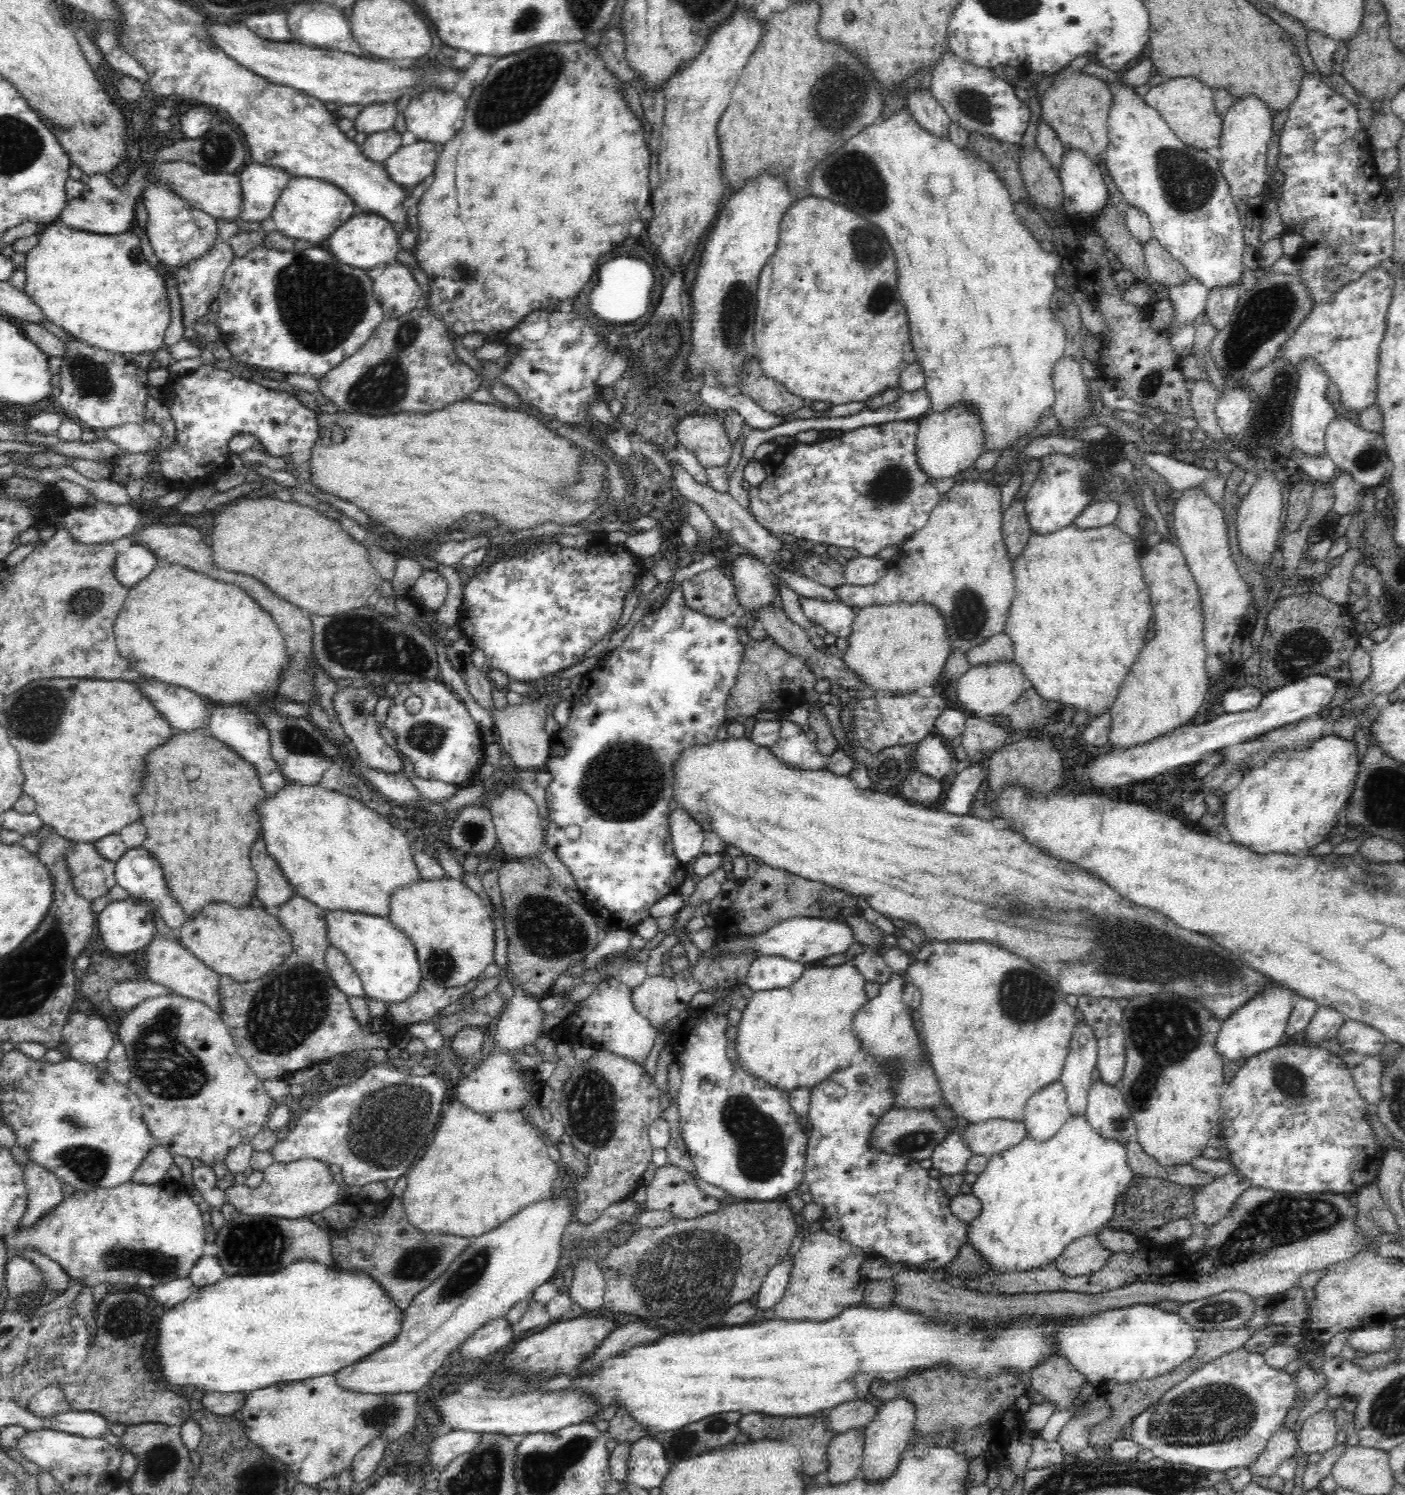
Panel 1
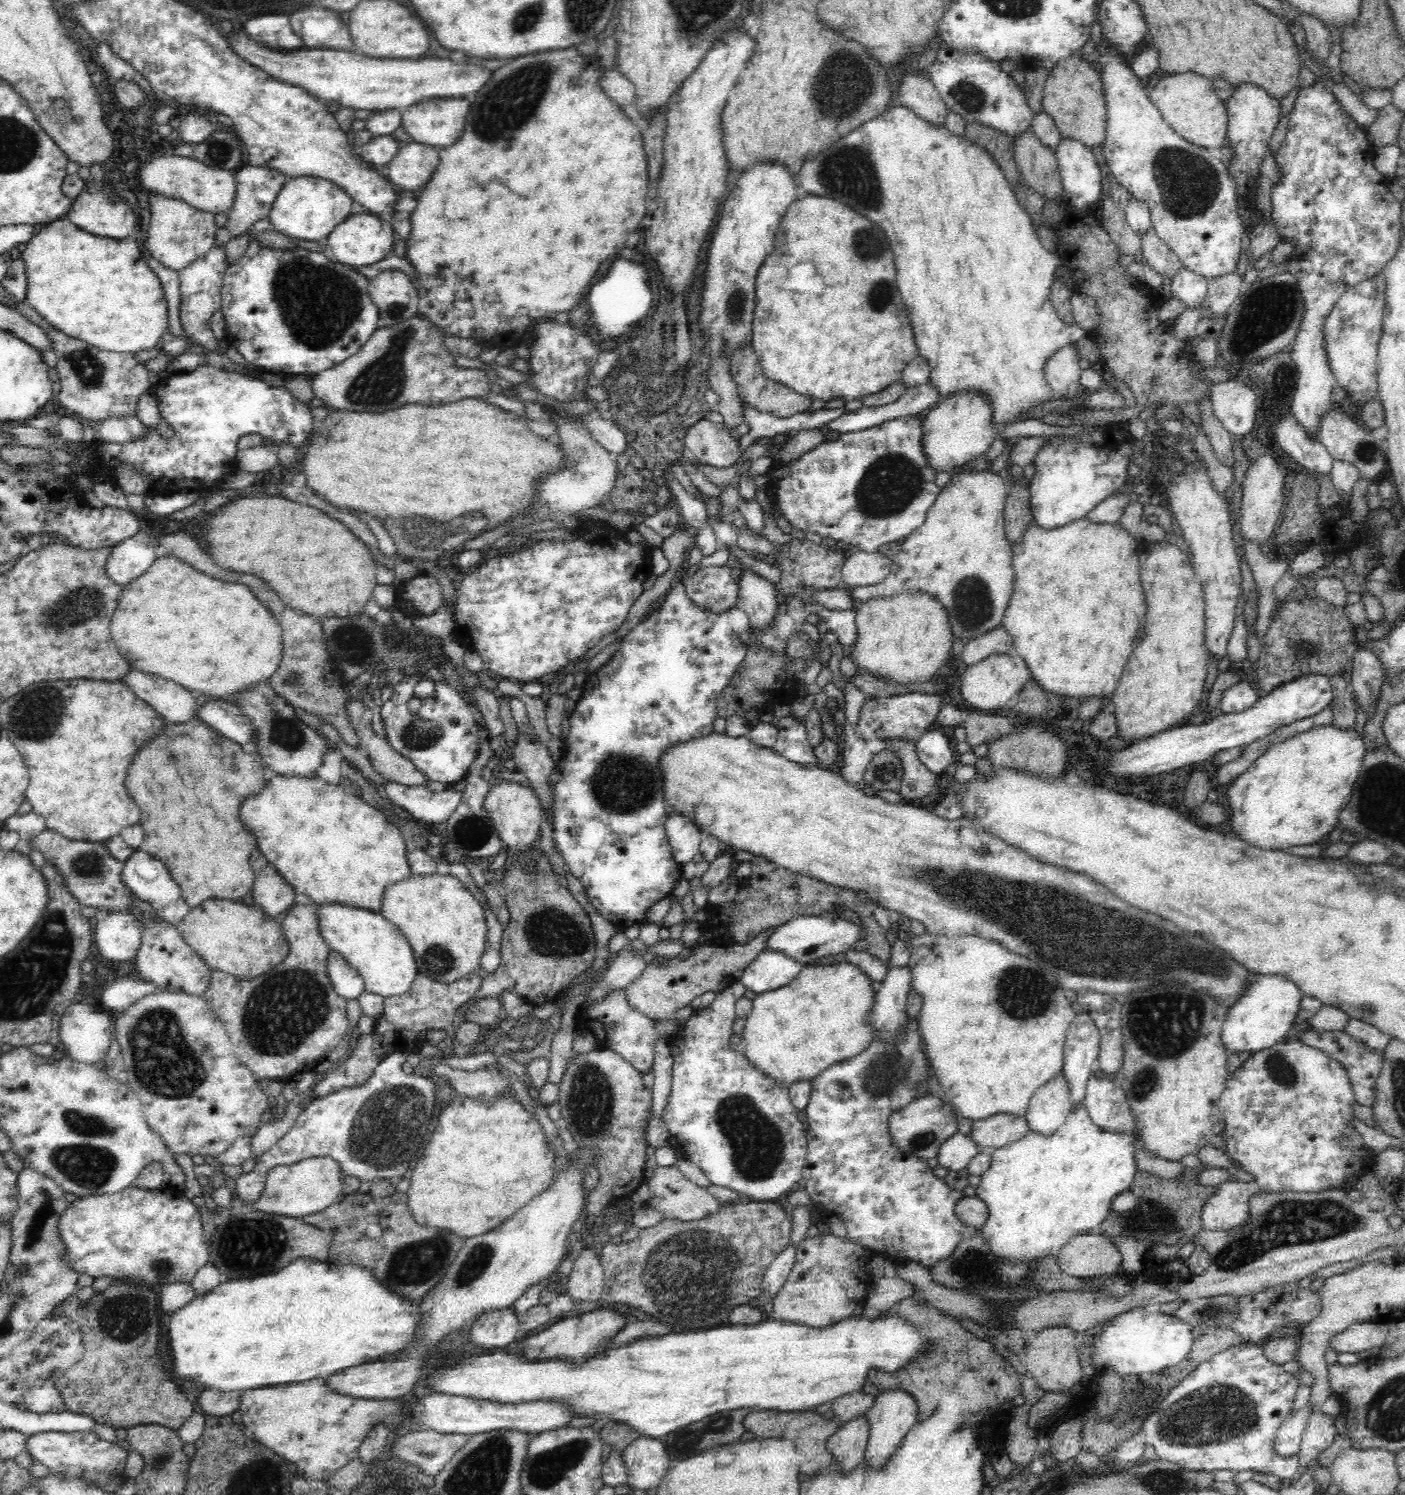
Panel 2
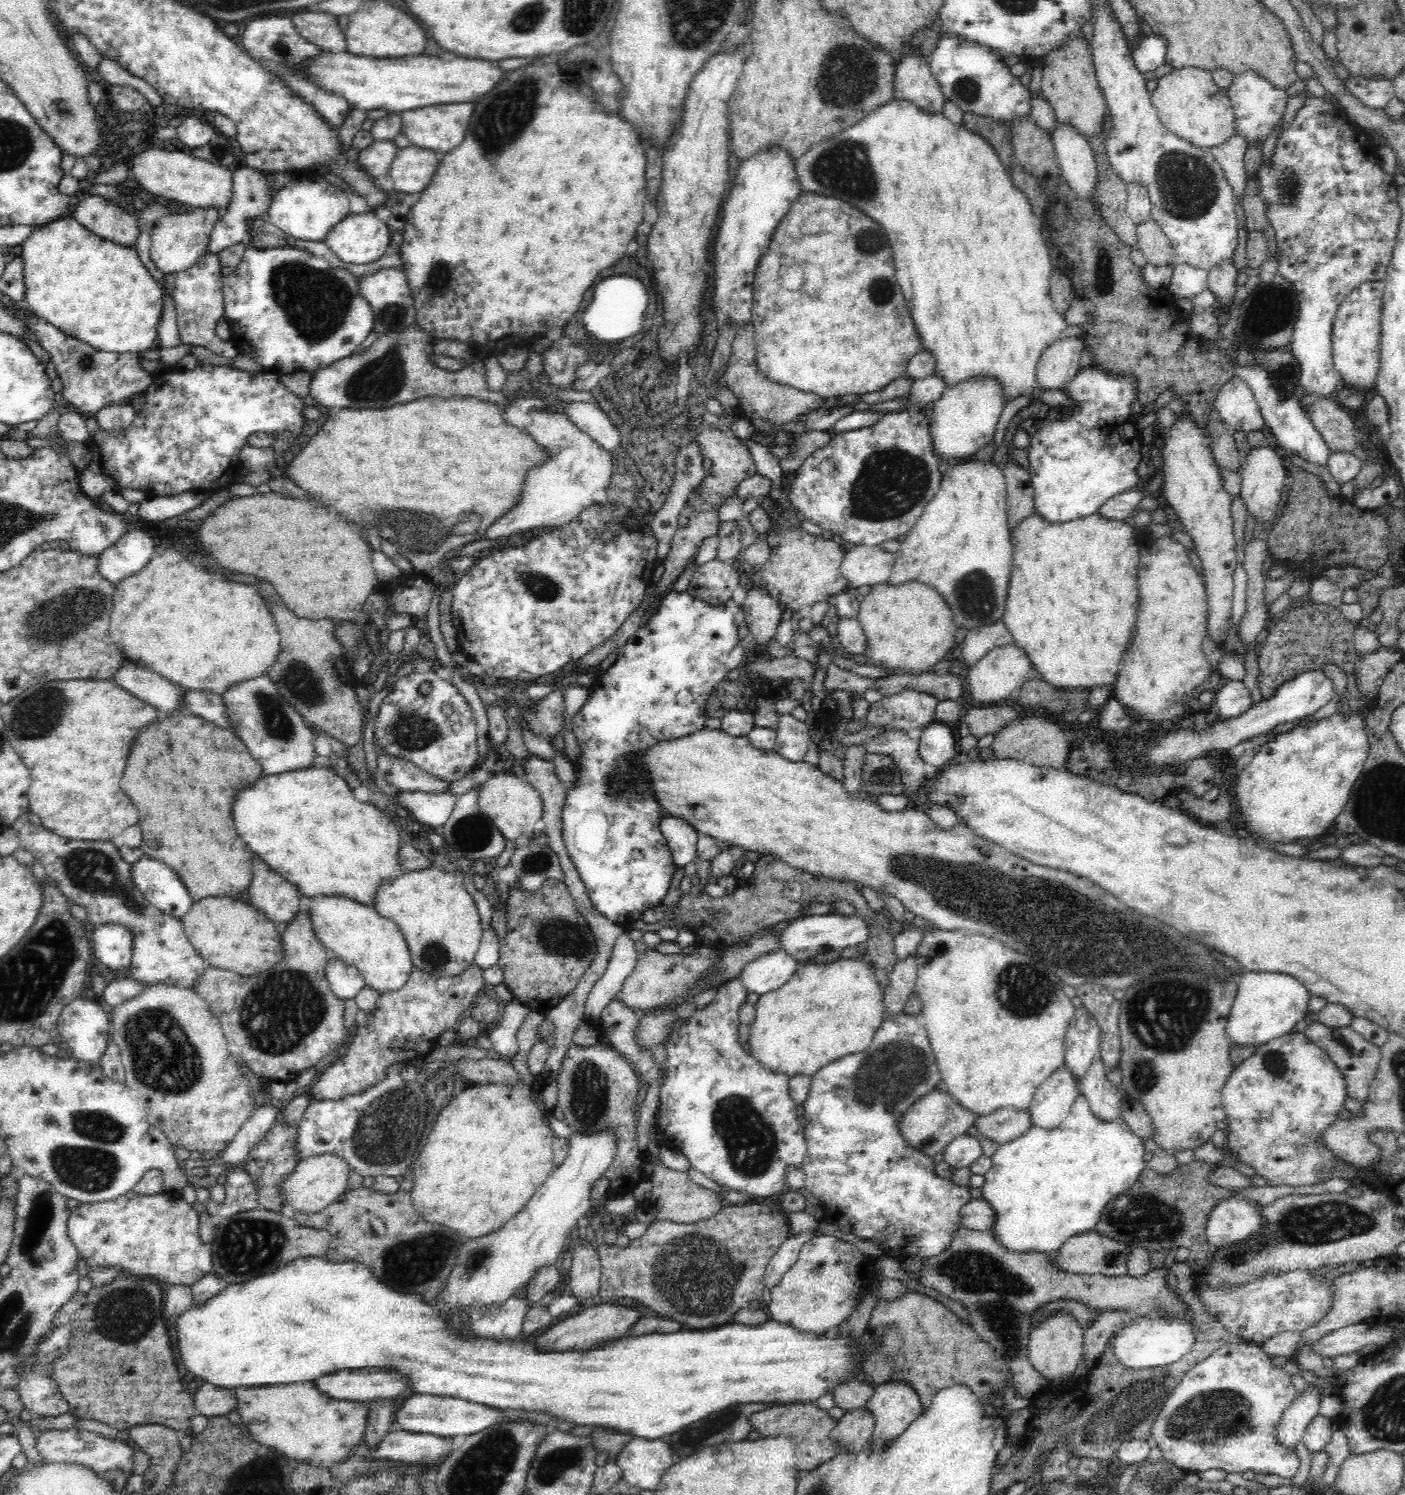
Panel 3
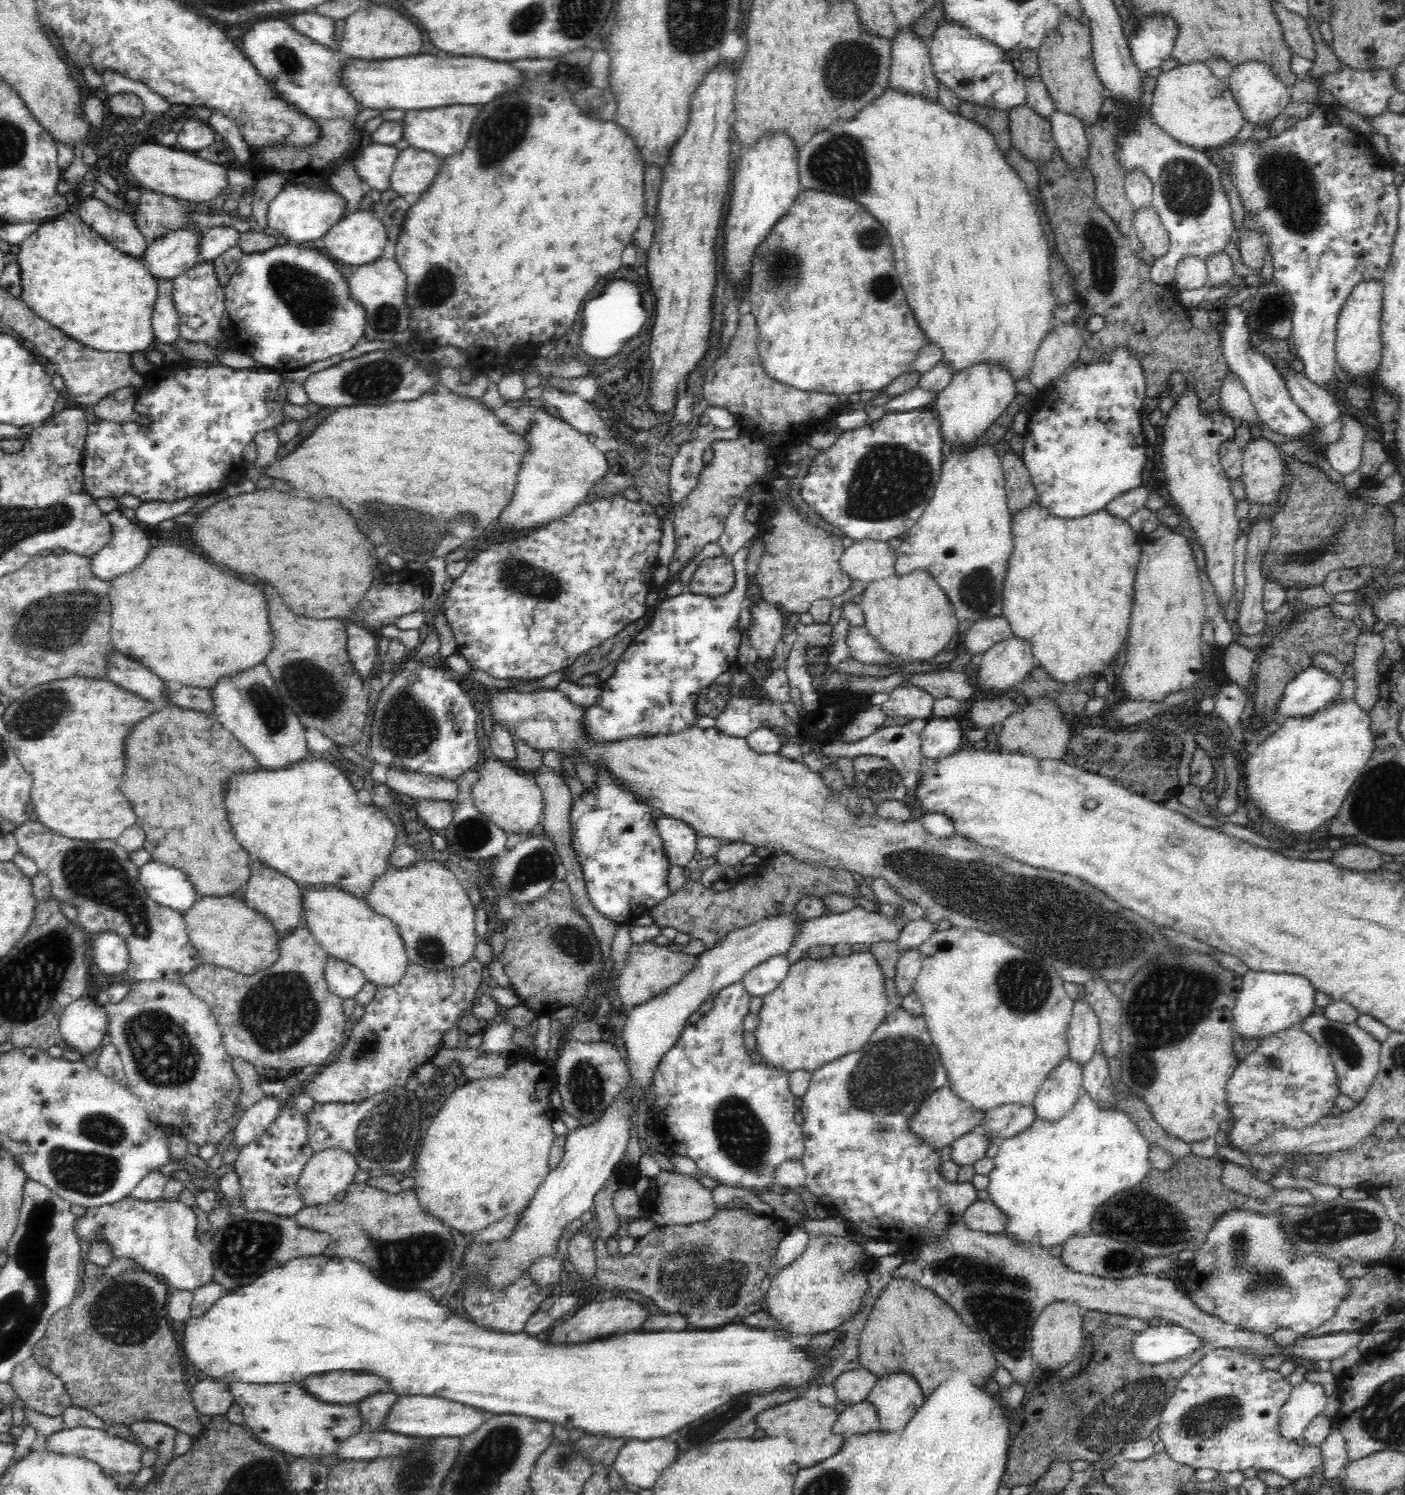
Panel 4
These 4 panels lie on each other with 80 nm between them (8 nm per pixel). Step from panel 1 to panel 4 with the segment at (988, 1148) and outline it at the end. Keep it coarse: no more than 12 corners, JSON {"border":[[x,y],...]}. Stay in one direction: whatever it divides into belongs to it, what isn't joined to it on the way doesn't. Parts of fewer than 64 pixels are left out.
{"border":[[1008,1104],[986,1112],[978,1129],[1003,1141],[1036,1119],[1033,1106]]}

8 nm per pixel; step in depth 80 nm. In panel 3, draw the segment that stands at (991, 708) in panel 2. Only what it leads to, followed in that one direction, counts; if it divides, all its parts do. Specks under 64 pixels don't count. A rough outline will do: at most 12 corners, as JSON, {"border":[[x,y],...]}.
{"border":[[1015,644],[992,649],[966,676],[979,706],[1008,703],[1033,668]]}

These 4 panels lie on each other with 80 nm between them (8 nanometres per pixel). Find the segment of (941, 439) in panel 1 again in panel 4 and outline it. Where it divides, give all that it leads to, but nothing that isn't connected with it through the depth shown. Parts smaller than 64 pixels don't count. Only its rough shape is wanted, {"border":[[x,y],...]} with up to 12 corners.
{"border":[[1000,363],[956,373],[932,402],[943,444],[974,446],[1016,395]]}

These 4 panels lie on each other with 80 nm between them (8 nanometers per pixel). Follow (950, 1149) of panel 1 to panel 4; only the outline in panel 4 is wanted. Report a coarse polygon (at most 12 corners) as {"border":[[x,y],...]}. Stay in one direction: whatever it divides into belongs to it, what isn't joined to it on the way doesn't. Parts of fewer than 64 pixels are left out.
{"border":[[979,1129],[951,1144],[951,1157],[958,1167],[985,1158],[990,1135]]}

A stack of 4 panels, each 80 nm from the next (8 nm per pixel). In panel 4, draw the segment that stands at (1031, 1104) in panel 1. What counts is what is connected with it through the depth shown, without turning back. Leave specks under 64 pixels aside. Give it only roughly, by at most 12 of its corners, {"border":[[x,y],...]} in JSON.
{"border":[[1068,1058],[1041,1082],[1037,1119],[1053,1123],[1083,1093],[1083,1068]]}

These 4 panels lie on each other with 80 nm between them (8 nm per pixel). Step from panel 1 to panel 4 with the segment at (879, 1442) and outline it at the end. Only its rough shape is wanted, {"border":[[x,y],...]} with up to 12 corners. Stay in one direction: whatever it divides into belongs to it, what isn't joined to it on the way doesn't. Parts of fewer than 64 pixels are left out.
{"border":[[907,1372],[877,1379],[878,1430],[900,1429],[924,1402]]}

